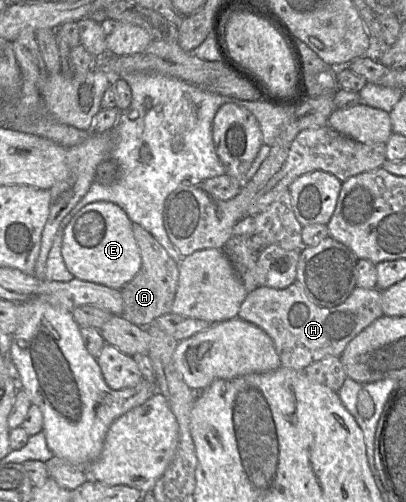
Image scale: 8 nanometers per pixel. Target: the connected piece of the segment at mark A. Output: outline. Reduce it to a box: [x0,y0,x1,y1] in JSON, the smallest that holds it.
[121,224,179,327]

